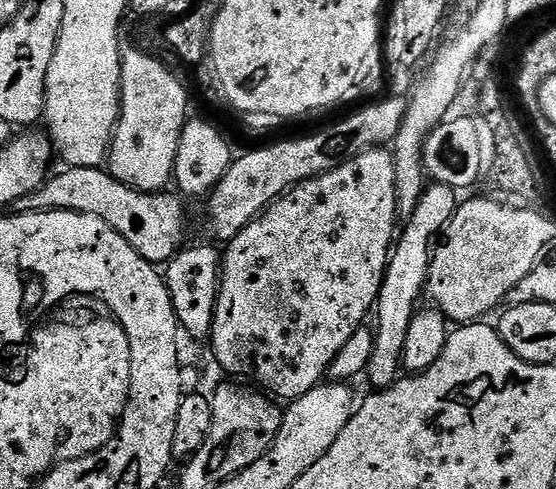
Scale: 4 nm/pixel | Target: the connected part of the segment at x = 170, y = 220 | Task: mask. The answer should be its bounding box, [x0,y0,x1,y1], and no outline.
[16,167,187,265]

